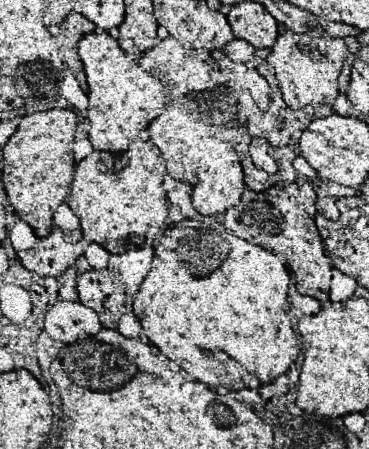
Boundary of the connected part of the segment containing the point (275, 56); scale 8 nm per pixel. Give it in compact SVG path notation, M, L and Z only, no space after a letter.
M282 30L276 44L272 46L272 52L268 56L268 64L274 68L282 98L288 108L302 108L302 106L332 106L336 94L338 94L338 76L342 72L344 60L348 52L340 38L326 38L320 36L316 40L306 36L296 36L290 30Z

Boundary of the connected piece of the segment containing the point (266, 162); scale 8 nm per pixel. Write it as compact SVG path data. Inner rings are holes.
M264 138L252 140L248 154L250 154L250 160L252 160L252 164L254 164L256 168L268 172L270 176L274 176L274 174L278 172L276 160L274 160L274 156L272 156L272 148L270 148L268 140L264 140Z

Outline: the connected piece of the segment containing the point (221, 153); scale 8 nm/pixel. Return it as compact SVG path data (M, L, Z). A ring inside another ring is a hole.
M204 138L198 146L190 150L190 158L198 164L198 184L192 194L192 206L200 214L224 214L228 208L232 208L238 198L244 192L244 170L240 164L240 154L222 140L216 138Z

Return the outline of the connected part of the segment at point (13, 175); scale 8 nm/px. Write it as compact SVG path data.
M48 108L24 116L16 128L16 134L6 144L6 170L4 190L10 204L16 208L20 218L30 224L38 238L44 238L54 228L54 212L66 200L70 184L70 170L74 166L74 144L76 114L74 110Z

